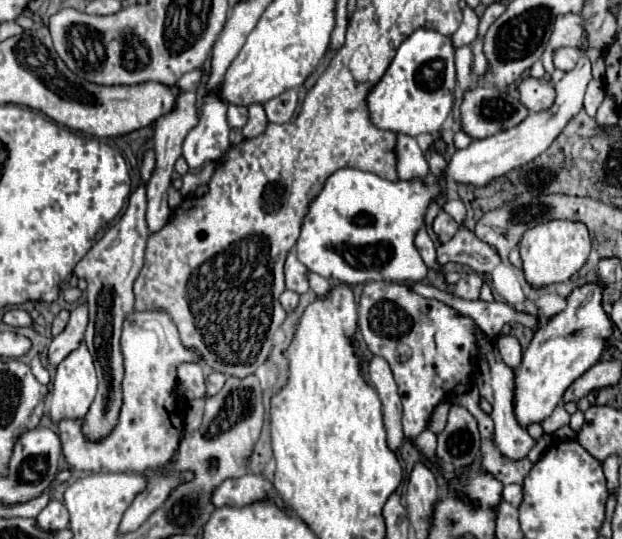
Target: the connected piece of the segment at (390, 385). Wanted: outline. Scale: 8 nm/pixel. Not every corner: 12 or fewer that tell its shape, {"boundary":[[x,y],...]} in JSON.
{"boundary":[[384,358],[370,362],[374,384],[384,410],[388,448],[398,452],[404,442],[402,404]]}

